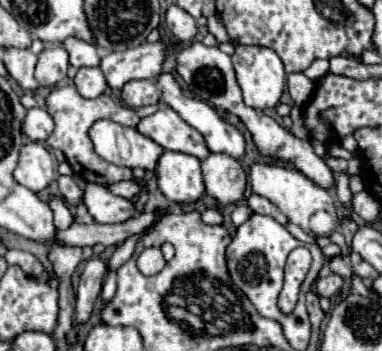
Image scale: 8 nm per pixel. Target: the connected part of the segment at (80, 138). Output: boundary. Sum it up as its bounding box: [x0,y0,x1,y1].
[47,87,139,185]

